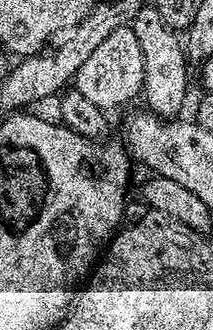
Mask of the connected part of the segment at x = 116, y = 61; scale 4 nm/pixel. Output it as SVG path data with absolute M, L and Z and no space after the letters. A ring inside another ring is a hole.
M116 23L100 45L97 46L75 74L73 88L89 98L94 106L102 110L127 104L143 91L143 59L137 34L133 34L130 23Z

